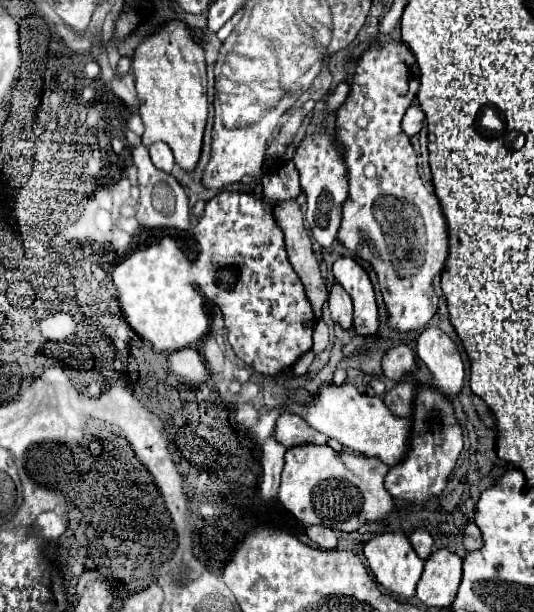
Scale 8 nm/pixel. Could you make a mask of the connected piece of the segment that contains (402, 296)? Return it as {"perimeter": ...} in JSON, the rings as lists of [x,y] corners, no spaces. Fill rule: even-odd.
{"perimeter":[[[396,40],[378,42],[364,50],[356,64],[354,80],[346,102],[336,110],[336,142],[344,148],[344,164],[348,168],[348,200],[342,208],[342,224],[338,242],[348,250],[364,256],[378,274],[378,284],[388,310],[388,322],[400,332],[420,330],[436,314],[438,296],[432,280],[444,268],[448,256],[448,228],[440,202],[426,190],[418,174],[418,158],[410,138],[402,132],[400,122],[406,108],[418,92],[418,64],[410,48]]]}

